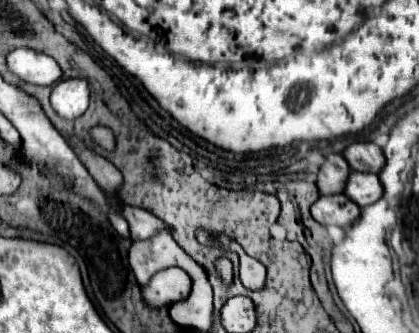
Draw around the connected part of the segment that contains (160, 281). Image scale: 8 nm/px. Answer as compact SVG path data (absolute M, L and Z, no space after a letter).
M176 266L160 270L150 282L152 284L142 288L142 292L144 292L144 300L154 308L172 306L176 300L184 300L192 288L190 276Z

